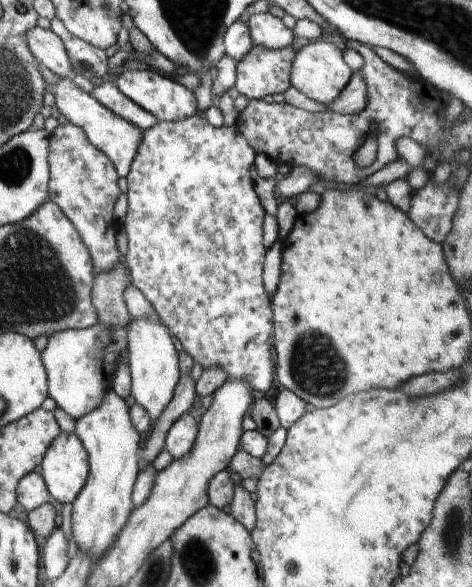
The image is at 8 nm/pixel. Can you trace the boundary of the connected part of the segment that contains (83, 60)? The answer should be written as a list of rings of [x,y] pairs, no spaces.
[[[56,16],[50,20],[50,29],[61,39],[73,75],[83,76],[93,82],[105,81],[110,52],[97,48],[77,36],[73,36]]]

